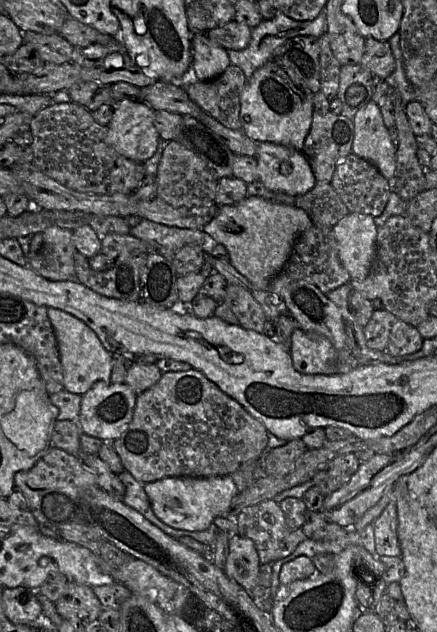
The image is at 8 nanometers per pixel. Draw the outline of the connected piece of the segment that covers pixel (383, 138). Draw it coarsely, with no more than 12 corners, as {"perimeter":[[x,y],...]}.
{"perimeter":[[371,100],[353,118],[352,153],[392,183],[396,147]]}

